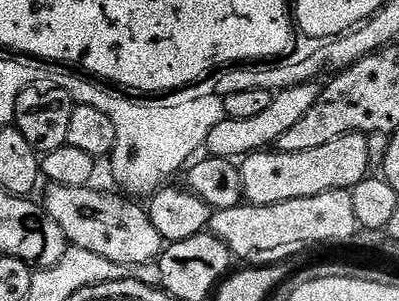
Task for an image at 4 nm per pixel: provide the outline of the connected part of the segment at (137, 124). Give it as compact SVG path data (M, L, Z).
M79 76L75 80L62 80L62 88L73 96L75 104L96 106L96 110L104 110L104 114L112 118L112 123L116 125L116 146L108 157L108 163L114 171L115 182L134 198L149 197L169 181L166 180L169 176L176 175L178 171L181 173L205 149L208 134L212 134L214 127L220 126L220 122L227 119L221 96L183 98L180 102L171 104L153 98L131 98L126 94L112 92L102 84L88 82Z

